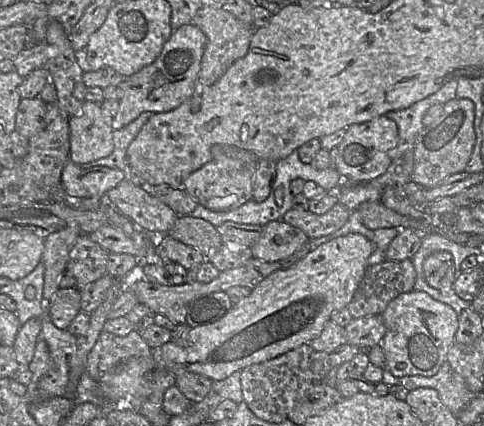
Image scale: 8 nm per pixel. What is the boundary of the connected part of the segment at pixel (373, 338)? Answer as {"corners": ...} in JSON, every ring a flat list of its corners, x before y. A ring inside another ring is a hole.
{"corners":[[381,314,353,318,352,322,345,326,345,330,347,344,358,346,362,350,380,345,386,332]]}

